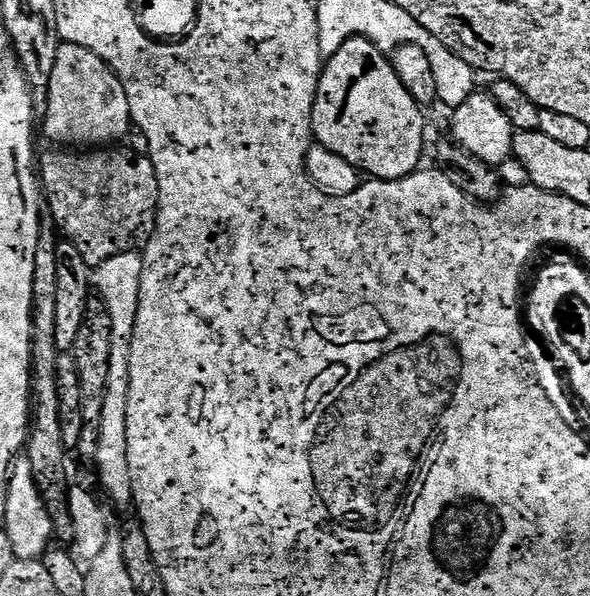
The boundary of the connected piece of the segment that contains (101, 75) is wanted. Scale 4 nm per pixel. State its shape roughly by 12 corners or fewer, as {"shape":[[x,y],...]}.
{"shape":[[62,43],[43,105],[57,146],[124,141],[123,82],[91,50]]}

